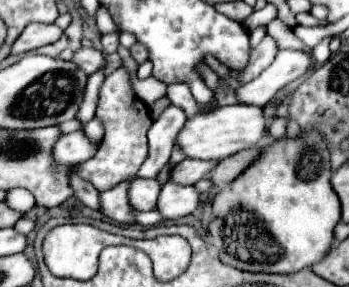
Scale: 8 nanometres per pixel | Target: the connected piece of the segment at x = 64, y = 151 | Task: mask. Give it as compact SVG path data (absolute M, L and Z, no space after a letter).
M77 130L77 132L65 134L57 140L51 156L53 156L55 164L69 168L69 166L77 166L77 164L89 160L95 154L95 150L97 150L97 146L87 140L85 132Z

